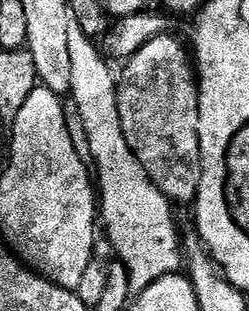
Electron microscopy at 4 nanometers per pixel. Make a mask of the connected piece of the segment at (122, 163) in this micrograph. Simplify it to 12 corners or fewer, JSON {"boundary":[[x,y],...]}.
{"boundary":[[67,24],[99,212],[135,294],[183,264],[173,206],[123,137],[116,77]]}

